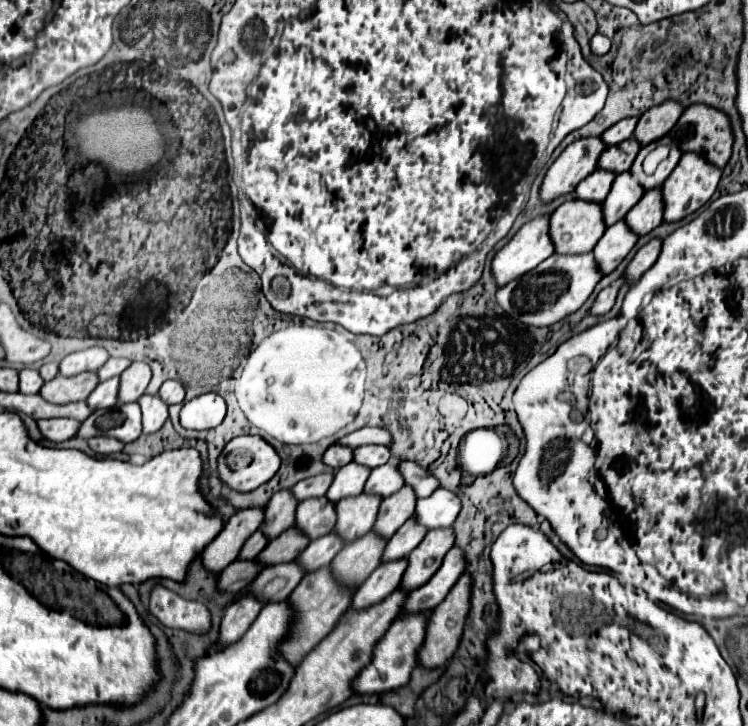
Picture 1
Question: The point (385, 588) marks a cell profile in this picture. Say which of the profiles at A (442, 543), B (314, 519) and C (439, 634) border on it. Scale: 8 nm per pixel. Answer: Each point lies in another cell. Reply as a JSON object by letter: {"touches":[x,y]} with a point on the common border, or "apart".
{"A":{"touches":[405,571]},"B":"apart","C":"apart"}

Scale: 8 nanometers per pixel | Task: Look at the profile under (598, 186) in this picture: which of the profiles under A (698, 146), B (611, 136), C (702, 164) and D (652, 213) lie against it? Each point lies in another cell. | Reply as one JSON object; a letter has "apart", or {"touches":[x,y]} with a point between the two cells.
{"A":"apart","B":"apart","C":"apart","D":"apart"}

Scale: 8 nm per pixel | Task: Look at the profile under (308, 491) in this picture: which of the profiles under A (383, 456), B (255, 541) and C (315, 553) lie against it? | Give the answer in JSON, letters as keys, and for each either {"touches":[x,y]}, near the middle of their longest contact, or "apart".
{"A":"apart","B":"apart","C":"apart"}

